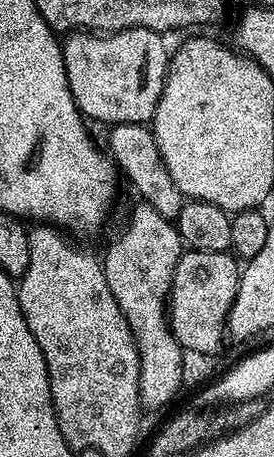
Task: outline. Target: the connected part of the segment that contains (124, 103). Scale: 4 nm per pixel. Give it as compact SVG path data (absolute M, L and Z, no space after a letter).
M143 26L115 30L105 36L94 32L71 32L62 42L64 72L68 76L68 88L74 97L74 103L91 123L106 122L107 127L120 124L149 123L154 117L156 106L160 104L162 89L166 83L168 69L167 39Z

